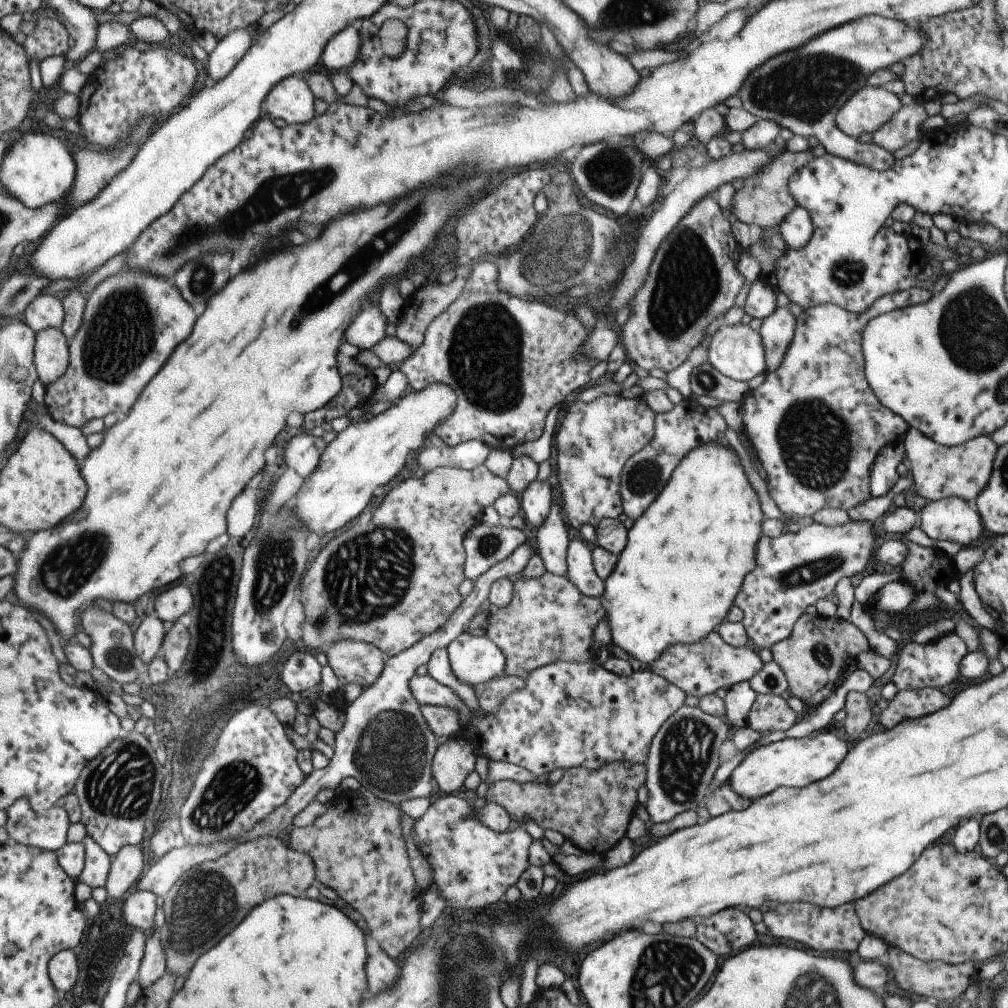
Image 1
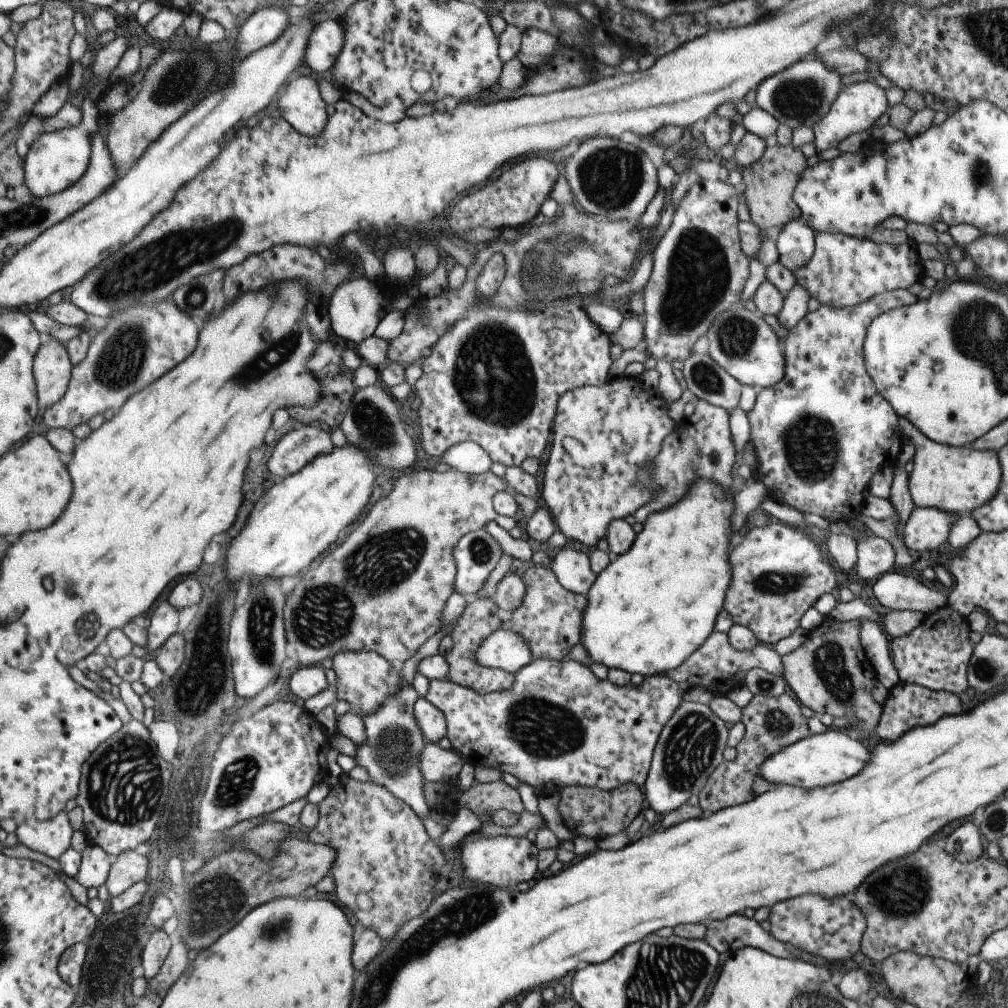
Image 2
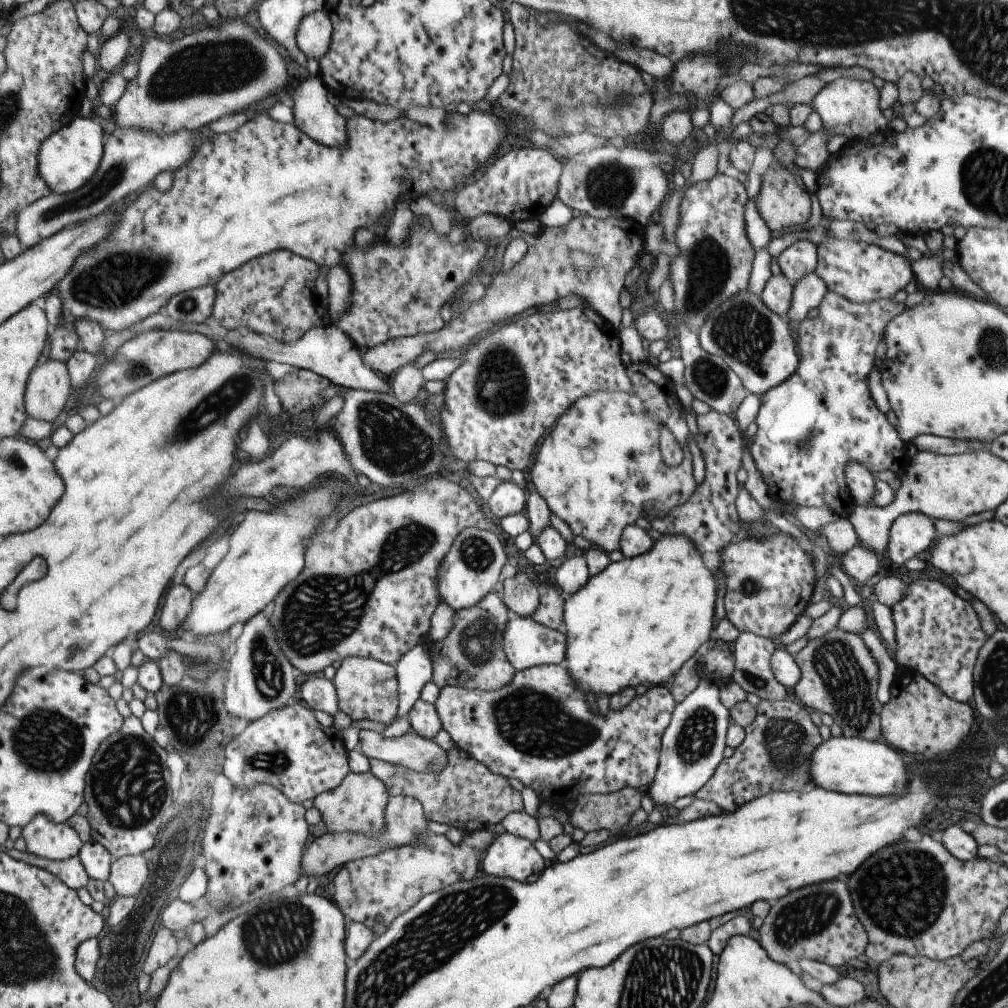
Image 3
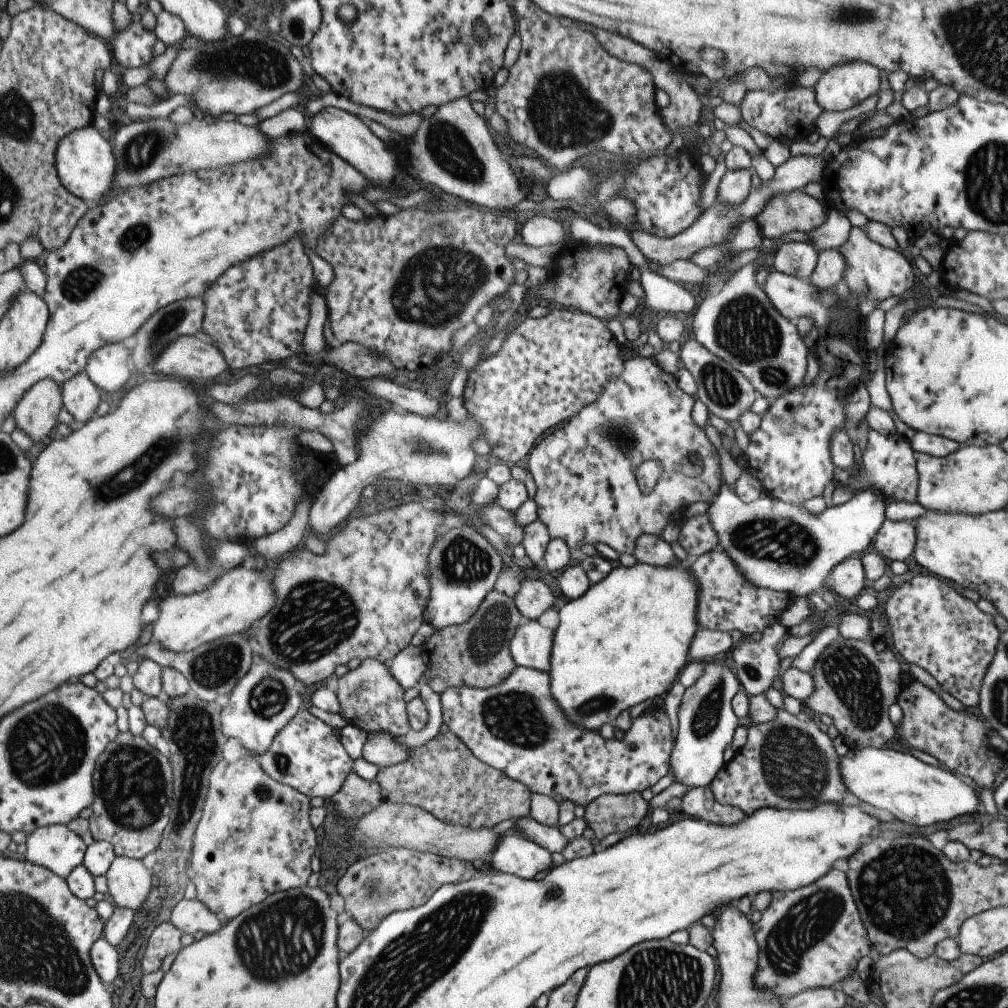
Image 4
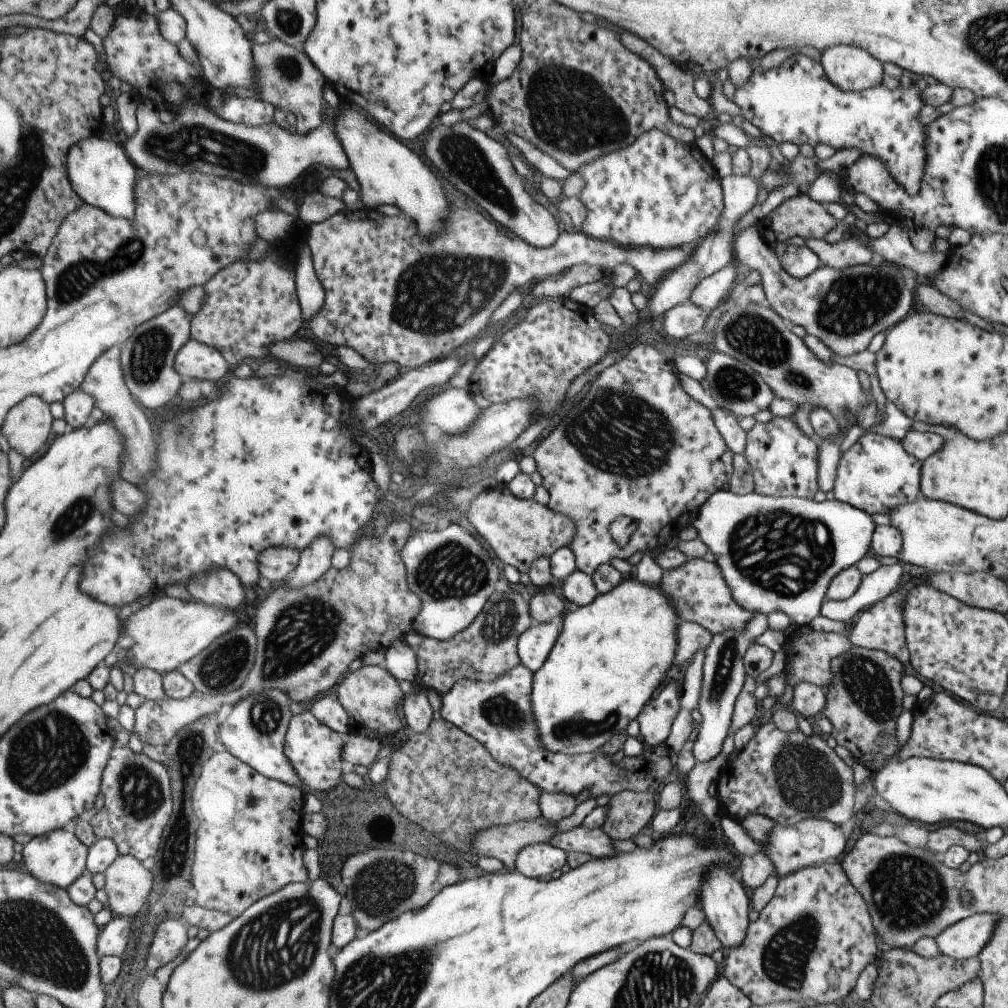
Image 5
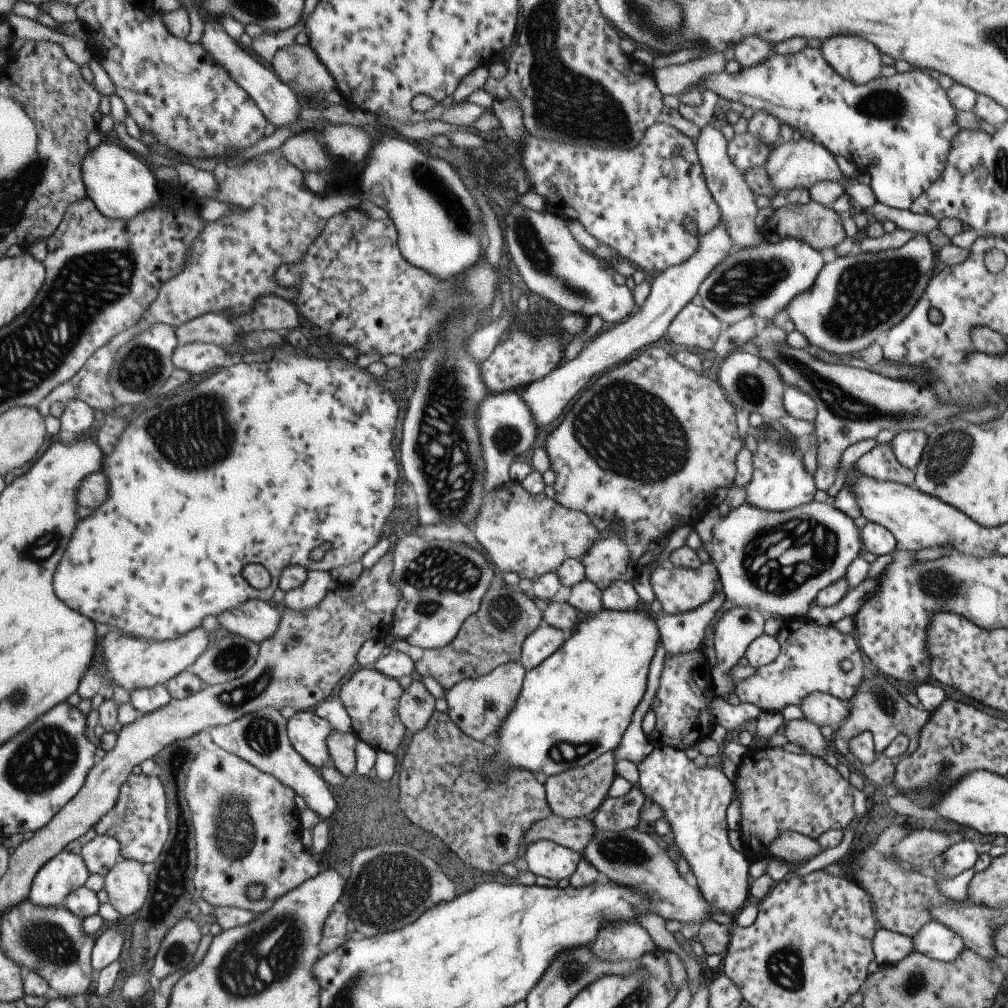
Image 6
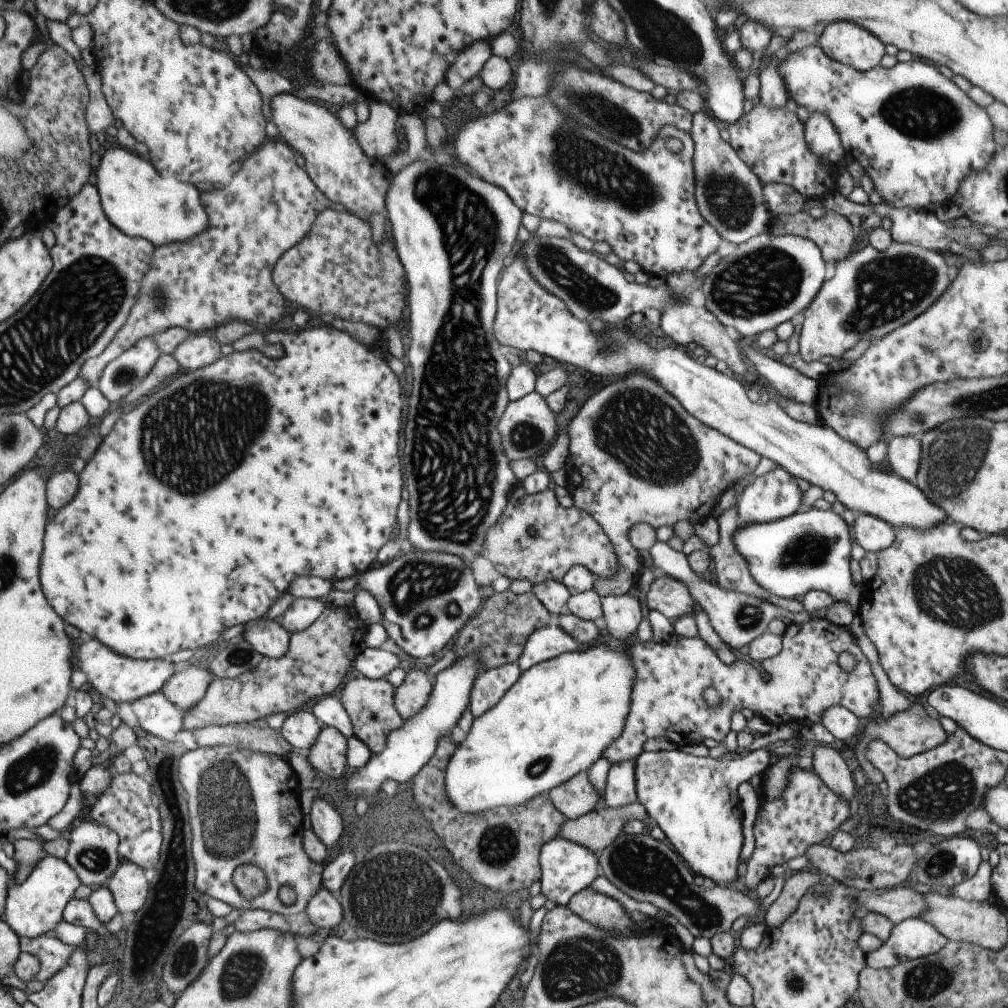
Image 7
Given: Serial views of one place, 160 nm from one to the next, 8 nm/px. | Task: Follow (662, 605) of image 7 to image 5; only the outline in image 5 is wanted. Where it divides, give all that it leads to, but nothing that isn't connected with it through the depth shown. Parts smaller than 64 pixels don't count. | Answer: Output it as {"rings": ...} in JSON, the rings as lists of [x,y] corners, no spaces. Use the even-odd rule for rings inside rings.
{"rings":[[[709,556],[688,559],[681,566],[663,572],[659,588],[674,606],[679,620],[698,624],[712,635],[725,631],[741,633],[755,614],[736,605],[718,565]]]}

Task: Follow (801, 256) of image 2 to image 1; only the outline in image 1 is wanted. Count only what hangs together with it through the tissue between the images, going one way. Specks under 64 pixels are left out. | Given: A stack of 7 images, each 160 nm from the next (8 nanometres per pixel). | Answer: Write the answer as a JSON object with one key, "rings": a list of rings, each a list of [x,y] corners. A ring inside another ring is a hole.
{"rings":[[[796,205],[778,225],[776,231],[787,248],[797,250],[797,248],[805,246],[807,240],[811,238],[813,224],[809,220],[809,214],[801,206]]]}

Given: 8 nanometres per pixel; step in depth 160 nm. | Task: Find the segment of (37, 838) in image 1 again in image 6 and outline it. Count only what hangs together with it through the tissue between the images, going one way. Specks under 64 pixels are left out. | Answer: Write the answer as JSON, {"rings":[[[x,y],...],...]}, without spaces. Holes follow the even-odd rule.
{"rings":[[[65,850],[38,872],[28,898],[42,907],[59,907],[65,904],[67,896],[89,880],[90,874],[80,853]]]}

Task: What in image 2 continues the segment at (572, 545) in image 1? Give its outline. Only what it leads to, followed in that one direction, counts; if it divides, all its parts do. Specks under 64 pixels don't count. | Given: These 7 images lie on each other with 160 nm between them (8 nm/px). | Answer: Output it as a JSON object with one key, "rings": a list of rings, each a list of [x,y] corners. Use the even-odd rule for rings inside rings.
{"rings":[[[561,547],[554,555],[549,568],[556,582],[565,591],[585,597],[596,580],[596,575],[590,570],[587,553]]]}

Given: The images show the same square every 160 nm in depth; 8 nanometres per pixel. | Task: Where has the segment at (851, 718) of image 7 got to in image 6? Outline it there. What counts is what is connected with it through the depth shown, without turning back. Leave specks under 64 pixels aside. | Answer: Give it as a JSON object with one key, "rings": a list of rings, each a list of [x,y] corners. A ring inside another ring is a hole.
{"rings":[[[819,691],[805,695],[800,700],[798,707],[803,716],[818,727],[821,725],[836,727],[848,713],[847,702]]]}

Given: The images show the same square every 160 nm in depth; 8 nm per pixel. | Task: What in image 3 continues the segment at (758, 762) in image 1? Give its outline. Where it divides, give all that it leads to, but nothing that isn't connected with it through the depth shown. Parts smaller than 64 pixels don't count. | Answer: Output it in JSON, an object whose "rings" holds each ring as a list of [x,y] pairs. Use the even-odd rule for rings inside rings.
{"rings":[[[843,735],[822,740],[822,743],[811,751],[806,772],[808,780],[816,787],[847,794],[897,794],[901,792],[901,756],[885,744],[879,740],[868,741]]]}

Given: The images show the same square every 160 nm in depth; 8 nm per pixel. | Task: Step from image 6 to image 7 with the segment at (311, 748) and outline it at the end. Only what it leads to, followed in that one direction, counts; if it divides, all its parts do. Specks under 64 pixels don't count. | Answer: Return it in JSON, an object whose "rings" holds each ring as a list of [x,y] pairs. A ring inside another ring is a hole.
{"rings":[[[299,708],[289,713],[279,732],[287,746],[308,751],[321,729],[311,711],[306,712],[303,708]]]}

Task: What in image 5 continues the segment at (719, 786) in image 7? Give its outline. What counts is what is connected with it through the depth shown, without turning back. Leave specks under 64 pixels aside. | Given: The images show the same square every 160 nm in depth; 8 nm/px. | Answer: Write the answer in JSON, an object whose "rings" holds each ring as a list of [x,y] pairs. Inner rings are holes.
{"rings":[[[713,868],[705,874],[705,880],[698,892],[698,906],[702,908],[706,921],[710,924],[715,938],[721,948],[737,948],[744,939],[748,924],[747,911],[750,909],[749,896],[744,888],[739,886],[733,876],[723,868]]]}

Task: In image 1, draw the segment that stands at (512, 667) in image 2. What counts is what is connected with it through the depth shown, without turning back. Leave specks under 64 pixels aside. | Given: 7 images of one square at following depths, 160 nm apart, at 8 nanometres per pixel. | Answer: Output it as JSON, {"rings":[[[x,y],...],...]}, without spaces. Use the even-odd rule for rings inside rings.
{"rings":[[[464,631],[445,650],[453,676],[461,682],[461,685],[467,687],[484,684],[493,678],[499,677],[505,670],[505,654],[484,635],[475,637],[471,636],[471,634],[465,634]]]}

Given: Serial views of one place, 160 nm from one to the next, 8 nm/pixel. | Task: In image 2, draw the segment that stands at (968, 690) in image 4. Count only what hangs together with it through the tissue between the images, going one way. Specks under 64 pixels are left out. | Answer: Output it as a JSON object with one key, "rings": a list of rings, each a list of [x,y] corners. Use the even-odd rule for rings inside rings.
{"rings":[[[946,604],[933,613],[924,615],[923,621],[910,634],[893,637],[889,642],[891,663],[900,683],[914,683],[933,691],[961,694],[967,688],[966,669],[971,660],[967,618],[951,611]]]}

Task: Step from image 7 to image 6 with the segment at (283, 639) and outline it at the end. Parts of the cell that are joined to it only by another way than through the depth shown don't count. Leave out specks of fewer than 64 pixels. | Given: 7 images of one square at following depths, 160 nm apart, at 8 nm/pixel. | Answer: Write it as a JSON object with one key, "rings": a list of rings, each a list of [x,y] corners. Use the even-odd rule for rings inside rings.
{"rings":[[[247,599],[246,603],[223,611],[216,618],[223,628],[243,638],[259,644],[271,636],[278,625],[280,612],[270,606],[267,601]]]}

